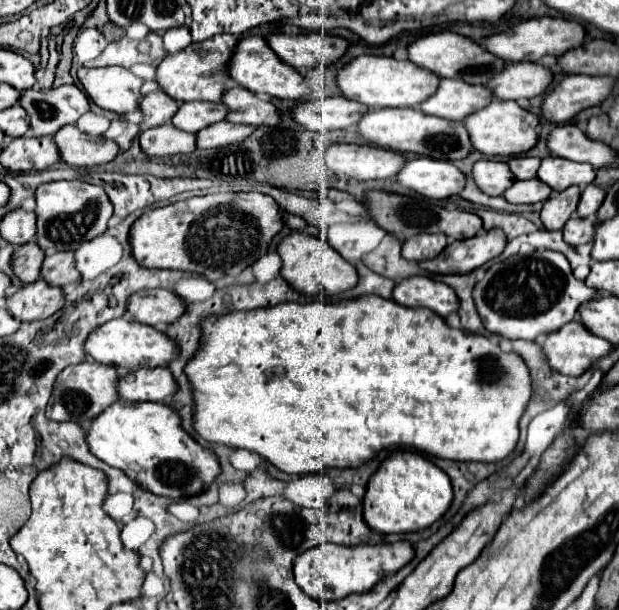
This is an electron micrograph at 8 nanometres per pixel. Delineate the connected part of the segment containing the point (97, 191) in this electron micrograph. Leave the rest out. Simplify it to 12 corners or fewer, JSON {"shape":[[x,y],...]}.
{"shape":[[85,181],[43,183],[35,241],[53,255],[105,233],[113,205]]}

